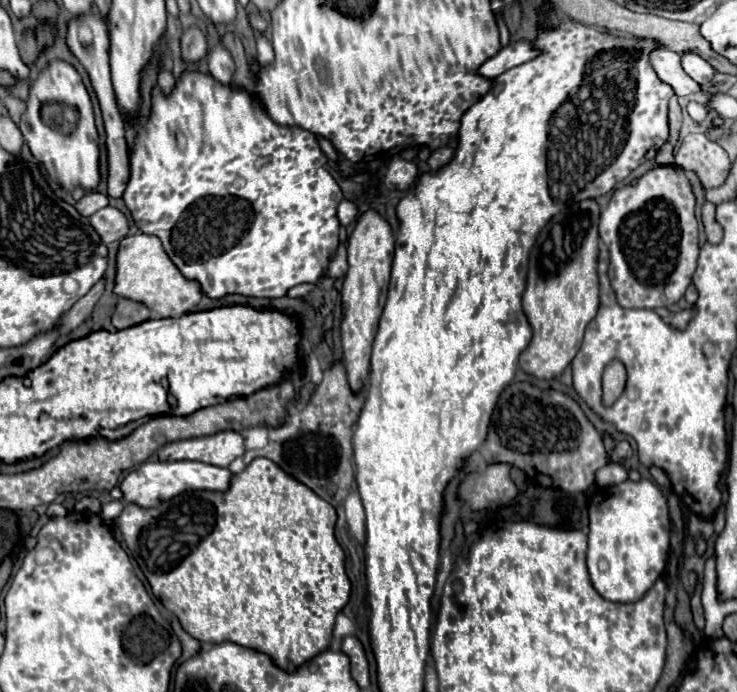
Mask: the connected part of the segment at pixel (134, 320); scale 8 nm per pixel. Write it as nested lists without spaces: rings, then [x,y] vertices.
[[[121,298],[121,300],[117,302],[115,312],[113,312],[111,324],[113,324],[117,330],[125,330],[125,328],[137,326],[137,324],[147,322],[147,320],[151,320],[149,308],[145,308],[143,304],[137,304],[137,302],[131,302],[131,300]]]

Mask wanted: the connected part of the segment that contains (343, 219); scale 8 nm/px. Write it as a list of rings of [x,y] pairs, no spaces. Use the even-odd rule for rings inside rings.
[[[343,199],[337,208],[337,218],[342,226],[349,225],[358,214],[358,208],[352,200]]]

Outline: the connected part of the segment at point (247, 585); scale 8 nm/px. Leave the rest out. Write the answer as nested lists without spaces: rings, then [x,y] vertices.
[[[255,458],[241,474],[233,476],[231,488],[225,494],[207,492],[207,490],[183,492],[175,496],[173,500],[167,500],[155,508],[141,508],[137,504],[127,504],[115,522],[121,528],[121,534],[125,538],[125,544],[131,556],[137,560],[147,582],[151,584],[153,594],[163,602],[167,610],[171,610],[179,618],[183,630],[191,634],[193,638],[197,638],[199,642],[211,642],[211,644],[233,642],[243,648],[257,650],[261,654],[267,654],[273,660],[273,664],[277,664],[285,672],[295,672],[301,664],[305,664],[307,660],[311,660],[313,656],[329,648],[331,638],[333,638],[335,618],[343,610],[343,606],[349,602],[349,594],[351,594],[351,582],[345,574],[345,554],[335,540],[337,514],[329,502],[321,500],[313,490],[305,488],[301,482],[293,480],[289,474],[281,472],[281,468],[277,468],[277,464],[273,464],[271,460]]]

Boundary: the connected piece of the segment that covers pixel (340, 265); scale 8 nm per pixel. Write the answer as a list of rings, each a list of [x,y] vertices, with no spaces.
[[[343,246],[337,248],[337,252],[333,254],[327,270],[329,270],[329,276],[333,276],[333,278],[343,278],[347,274],[349,262],[347,262],[347,254],[345,254],[345,248]]]

